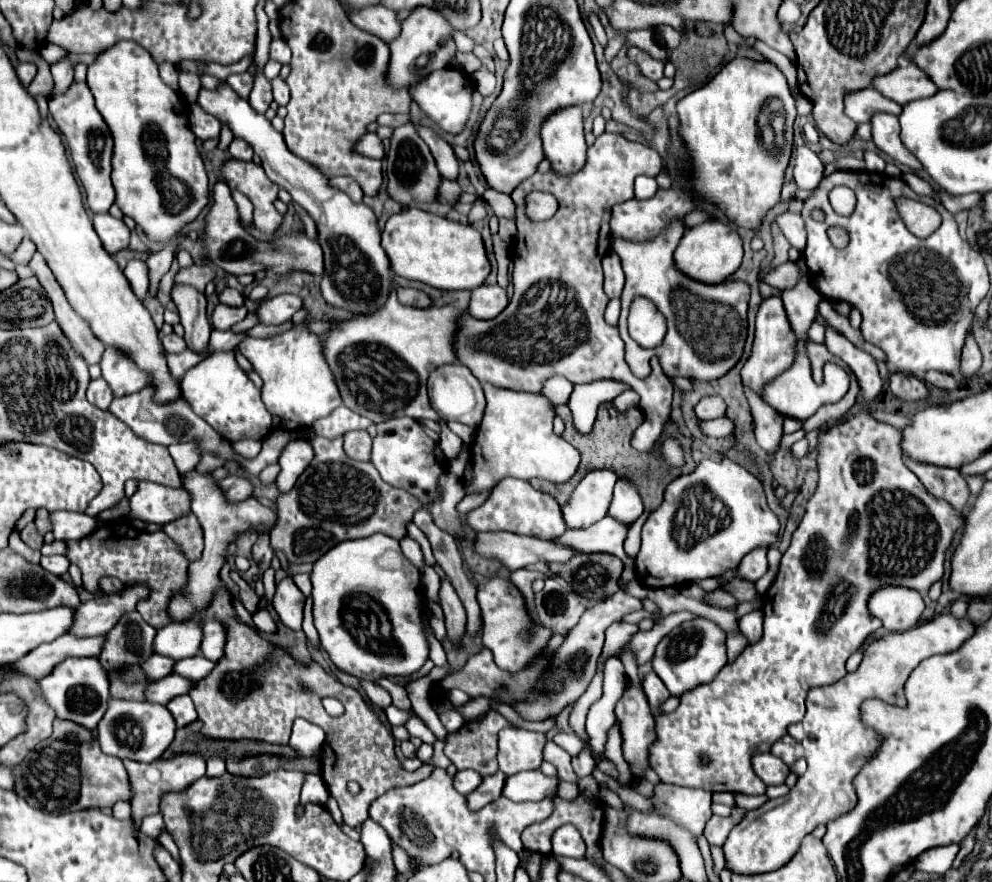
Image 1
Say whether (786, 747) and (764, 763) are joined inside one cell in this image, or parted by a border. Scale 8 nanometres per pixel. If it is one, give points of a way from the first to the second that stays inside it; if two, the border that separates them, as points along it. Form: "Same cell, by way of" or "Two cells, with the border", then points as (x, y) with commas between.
Two cells, with the border (770, 751), (775, 756), (778, 756), (781, 760), (783, 760), (785, 764), (790, 765)

